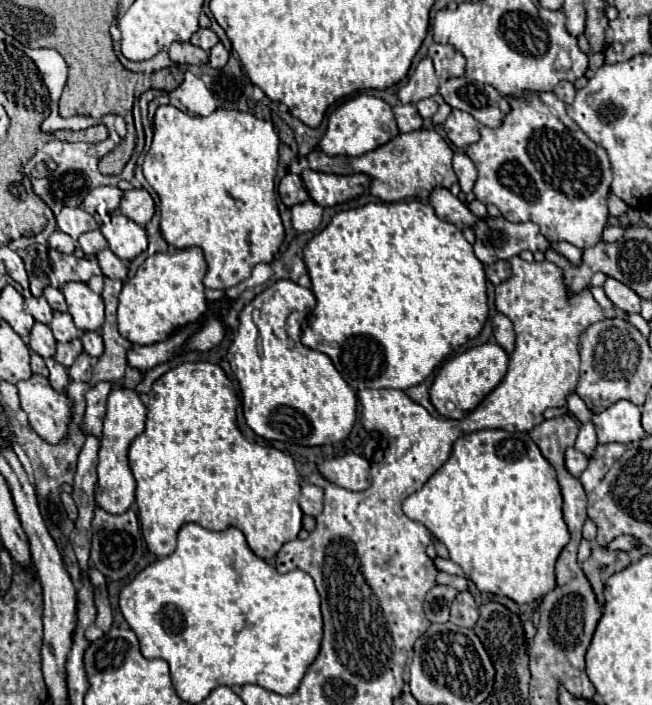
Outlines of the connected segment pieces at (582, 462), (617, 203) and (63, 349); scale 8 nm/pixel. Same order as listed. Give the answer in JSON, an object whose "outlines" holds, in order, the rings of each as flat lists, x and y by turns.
{"outlines":[[[568,448,566,450,566,468,572,476,580,476,588,466,588,456,584,456,582,452,578,452,576,448]],[[610,194,610,196,608,196,608,210,610,210,610,216,620,218,620,216,628,210,628,206,626,206,620,198,616,198,614,194]],[[76,338,72,342,66,342,66,344,58,344,56,348,56,354,54,354,54,360,60,362,64,368,70,368,70,364,76,360,76,356,82,352,82,342]]]}

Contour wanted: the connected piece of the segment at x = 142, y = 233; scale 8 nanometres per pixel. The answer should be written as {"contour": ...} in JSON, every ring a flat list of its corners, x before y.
{"contour":[[118,210,110,214,108,222,102,220,100,232,108,240,110,250,122,260,132,260,148,248,146,230]]}

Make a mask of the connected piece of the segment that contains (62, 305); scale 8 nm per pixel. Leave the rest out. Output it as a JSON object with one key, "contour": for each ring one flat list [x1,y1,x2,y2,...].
{"contour":[[46,286,44,288,44,298,48,298,48,304,52,306,52,310,66,312,66,300,64,300,64,296,62,296,62,292,58,288]]}

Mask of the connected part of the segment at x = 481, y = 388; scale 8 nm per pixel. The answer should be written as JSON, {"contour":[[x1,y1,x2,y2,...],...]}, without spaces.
{"contour":[[486,342,482,346,474,346,454,356,438,370,434,384,430,388,430,400,442,416,454,420,466,418,500,384,506,370,508,370,508,352,500,344]]}

